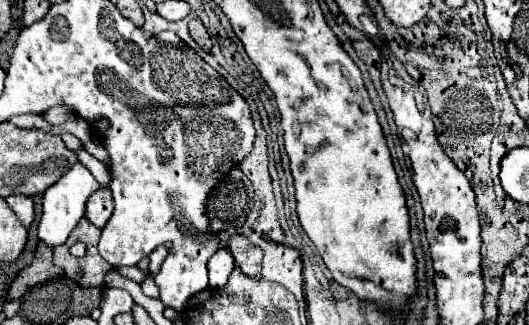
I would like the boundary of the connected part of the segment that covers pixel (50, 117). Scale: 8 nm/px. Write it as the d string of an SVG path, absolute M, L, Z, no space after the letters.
M55 106L55 108L51 108L43 118L51 124L51 126L59 126L59 124L63 124L65 120L69 120L73 116L73 110L69 108L69 106Z

